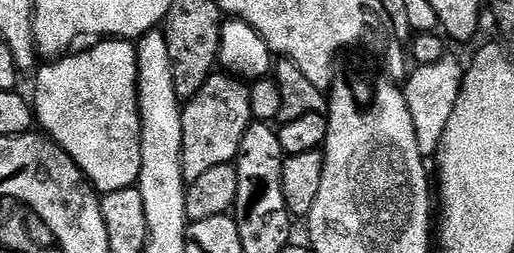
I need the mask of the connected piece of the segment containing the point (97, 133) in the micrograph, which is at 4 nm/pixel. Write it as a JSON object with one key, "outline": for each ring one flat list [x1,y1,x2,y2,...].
{"outline":[[102,39,91,49,86,49,83,53,77,51,69,55,63,55,49,63,43,64,37,70,38,78,34,81,34,97,32,96,32,108,37,124,41,132,50,140,55,141,67,155,78,164,80,171,86,180,94,186,99,194,105,195,112,191,124,191,125,189,137,186,138,176,140,175,140,143,142,142,142,124,140,123,140,111,138,110,138,50,129,40,126,39]]}

